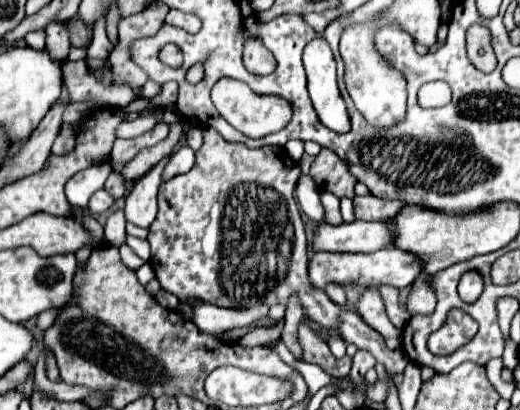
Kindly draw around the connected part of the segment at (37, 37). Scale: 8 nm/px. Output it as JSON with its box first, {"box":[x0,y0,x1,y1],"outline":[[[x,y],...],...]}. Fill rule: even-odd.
{"box":[25,30,45,50],"outline":[[[39,30],[29,32],[29,34],[25,36],[25,44],[27,44],[29,48],[33,48],[33,50],[43,50],[43,48],[45,48],[45,32],[39,32]]]}

